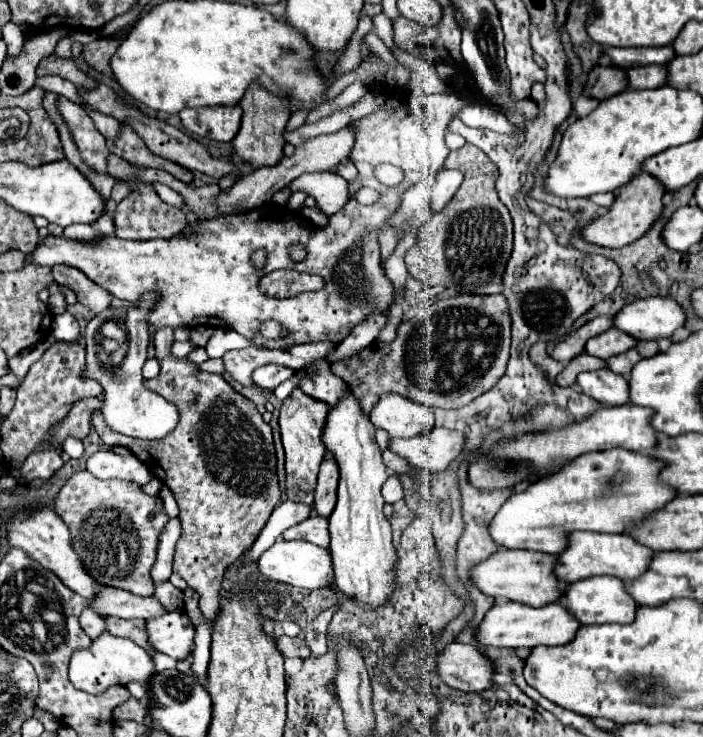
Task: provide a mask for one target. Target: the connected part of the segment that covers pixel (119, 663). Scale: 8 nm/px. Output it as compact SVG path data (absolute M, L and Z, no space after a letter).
M102 632L96 642L92 642L88 648L76 650L70 658L70 668L68 668L68 678L74 684L74 688L88 692L88 694L100 694L106 692L110 686L126 686L130 682L138 682L148 690L148 684L152 676L156 674L154 660L152 656L134 644L128 638L116 638L110 632Z

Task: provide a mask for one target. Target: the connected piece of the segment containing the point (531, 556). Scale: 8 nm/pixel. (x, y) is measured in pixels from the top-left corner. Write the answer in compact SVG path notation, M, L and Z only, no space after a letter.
M498 550L488 560L476 564L472 568L474 584L488 596L496 600L512 600L528 606L544 606L550 602L558 602L564 596L564 584L554 576L556 556L532 550Z

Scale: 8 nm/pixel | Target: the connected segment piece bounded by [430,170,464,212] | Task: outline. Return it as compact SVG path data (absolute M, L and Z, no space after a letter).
M440 170L436 176L436 186L434 186L434 194L432 194L432 210L440 212L444 208L444 204L456 194L456 190L460 188L464 180L464 174L458 170Z

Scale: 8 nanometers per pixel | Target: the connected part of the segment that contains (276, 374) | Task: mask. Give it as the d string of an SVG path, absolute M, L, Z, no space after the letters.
M268 364L268 366L258 368L258 370L252 374L252 382L254 382L256 386L260 386L260 388L274 390L278 384L282 384L284 380L288 380L292 374L294 374L292 368Z

